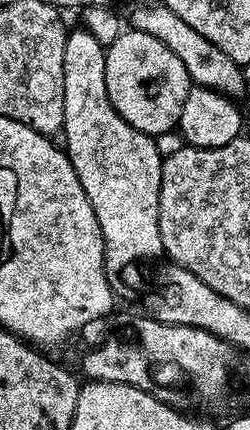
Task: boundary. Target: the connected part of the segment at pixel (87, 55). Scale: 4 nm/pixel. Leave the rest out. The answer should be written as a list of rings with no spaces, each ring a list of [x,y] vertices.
[[[83,26],[73,27],[66,38],[66,54],[62,54],[62,110],[64,111],[64,127],[62,137],[64,136],[63,147],[68,153],[68,161],[74,166],[78,174],[78,182],[82,182],[82,190],[86,190],[86,198],[90,198],[90,206],[94,210],[94,218],[98,218],[98,226],[102,230],[104,239],[104,269],[106,270],[106,282],[110,286],[113,297],[124,300],[132,300],[144,288],[144,276],[140,273],[140,264],[147,260],[152,260],[155,256],[158,258],[164,256],[164,247],[160,241],[160,227],[158,226],[158,214],[160,213],[160,187],[162,186],[162,166],[164,165],[162,157],[158,154],[158,146],[155,139],[147,136],[142,130],[130,126],[118,110],[110,102],[110,94],[106,90],[106,45],[98,42],[94,34],[90,34]]]

